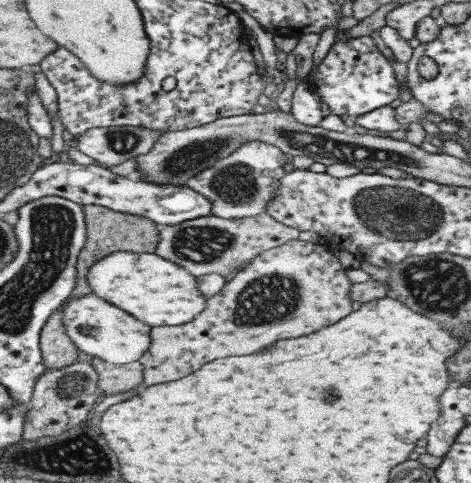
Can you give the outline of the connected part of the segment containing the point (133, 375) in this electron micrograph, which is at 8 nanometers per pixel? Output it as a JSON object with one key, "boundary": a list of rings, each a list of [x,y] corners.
{"boundary":[[[93,357],[92,363],[100,374],[99,384],[103,395],[125,393],[143,383],[145,366],[140,361],[117,365]]]}

